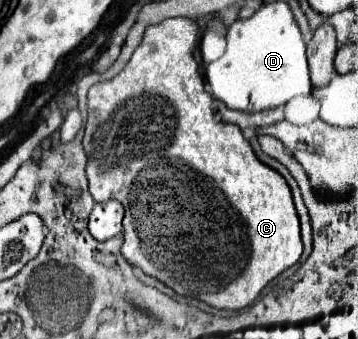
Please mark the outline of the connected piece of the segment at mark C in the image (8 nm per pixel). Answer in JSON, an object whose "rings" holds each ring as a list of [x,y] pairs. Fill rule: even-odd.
{"rings":[[[167,18],[157,26],[147,26],[143,42],[133,52],[127,66],[115,78],[91,86],[89,118],[87,118],[87,126],[85,126],[85,138],[83,138],[83,146],[89,156],[89,166],[87,166],[89,192],[95,198],[95,202],[117,200],[123,204],[123,208],[125,208],[125,218],[123,218],[125,242],[123,242],[121,254],[127,258],[127,262],[143,268],[145,274],[155,276],[157,280],[161,280],[163,284],[167,284],[181,296],[197,298],[215,308],[241,310],[241,308],[249,306],[257,298],[257,294],[275,276],[279,276],[283,270],[291,268],[299,260],[299,256],[303,252],[301,228],[299,228],[299,216],[297,216],[297,210],[293,204],[293,196],[291,196],[291,190],[289,190],[285,178],[277,170],[259,162],[259,158],[251,150],[249,140],[243,136],[243,132],[237,126],[217,122],[215,110],[213,110],[213,98],[209,92],[205,92],[205,80],[199,72],[199,62],[193,56],[197,50],[197,44],[199,44],[199,34],[201,34],[201,26],[193,18]]]}

